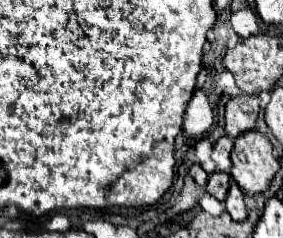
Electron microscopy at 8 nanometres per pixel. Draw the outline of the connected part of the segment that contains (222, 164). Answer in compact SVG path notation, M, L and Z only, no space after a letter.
M220 137L214 143L212 149L212 161L216 163L218 171L230 171L230 151L232 151L232 139L230 137Z

